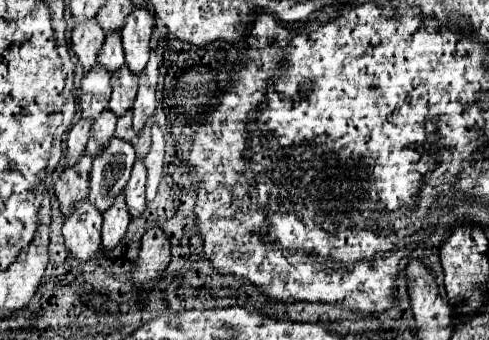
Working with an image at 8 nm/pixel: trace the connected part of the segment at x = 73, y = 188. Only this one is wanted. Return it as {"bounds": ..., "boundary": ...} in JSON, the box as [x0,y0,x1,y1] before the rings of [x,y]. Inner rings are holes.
{"bounds":[55,153,91,213],"boundary":[[[85,153],[75,167],[67,167],[55,183],[55,195],[61,205],[61,213],[71,213],[73,205],[89,197],[89,169],[91,157]]]}

